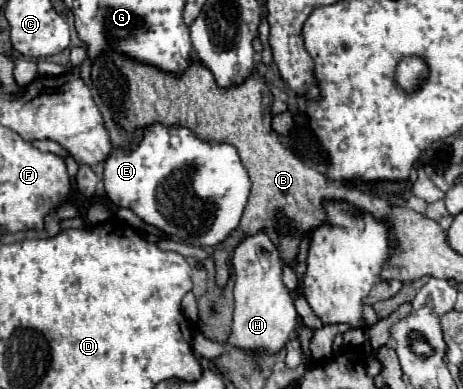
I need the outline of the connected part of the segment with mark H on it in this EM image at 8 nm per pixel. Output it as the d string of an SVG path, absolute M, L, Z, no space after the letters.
M266 233L246 237L234 251L234 323L230 333L230 345L248 353L280 353L288 341L288 335L296 329L298 313L290 299L288 289L282 283L282 263L278 249Z

